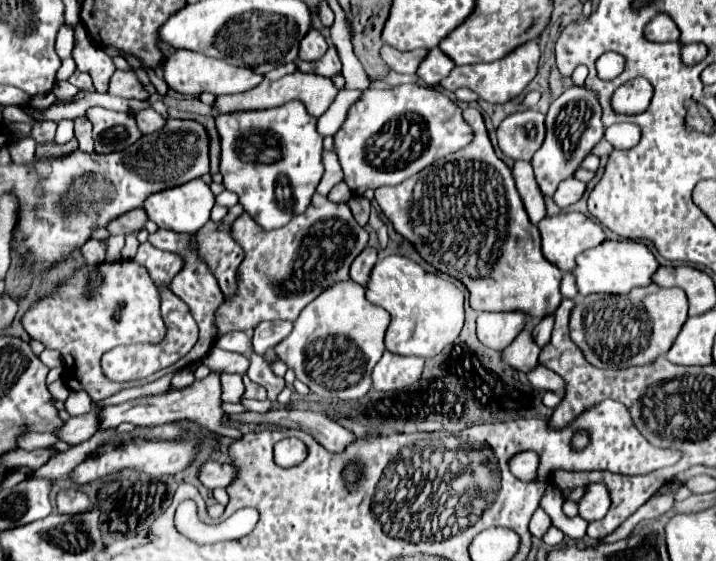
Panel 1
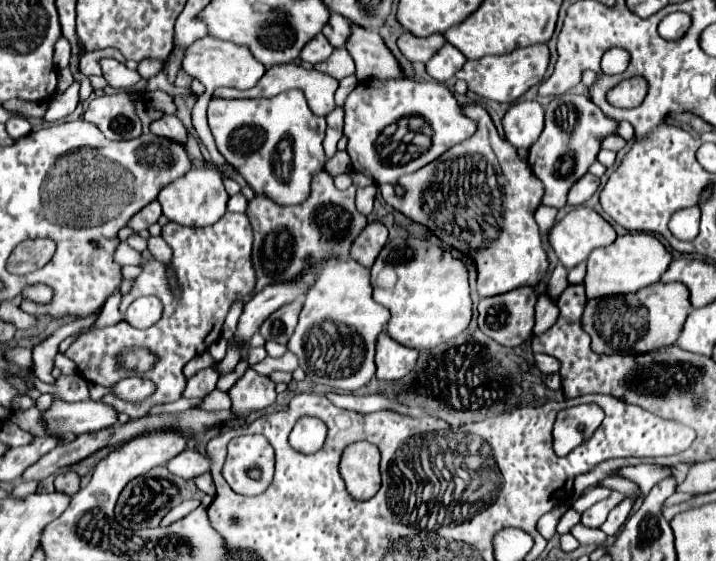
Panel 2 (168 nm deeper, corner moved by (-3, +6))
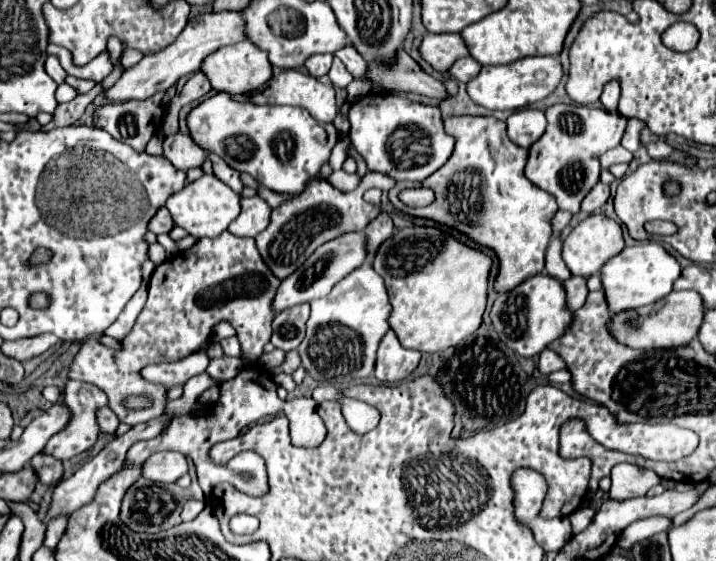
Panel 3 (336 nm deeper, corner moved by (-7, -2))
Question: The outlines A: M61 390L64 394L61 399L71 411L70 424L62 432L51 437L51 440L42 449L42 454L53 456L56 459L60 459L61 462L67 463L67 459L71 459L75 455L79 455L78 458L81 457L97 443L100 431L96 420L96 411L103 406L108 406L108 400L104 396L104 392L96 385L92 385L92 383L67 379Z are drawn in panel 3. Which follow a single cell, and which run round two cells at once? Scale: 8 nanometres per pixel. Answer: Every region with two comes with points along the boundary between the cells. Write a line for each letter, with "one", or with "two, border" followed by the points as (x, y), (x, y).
A: one

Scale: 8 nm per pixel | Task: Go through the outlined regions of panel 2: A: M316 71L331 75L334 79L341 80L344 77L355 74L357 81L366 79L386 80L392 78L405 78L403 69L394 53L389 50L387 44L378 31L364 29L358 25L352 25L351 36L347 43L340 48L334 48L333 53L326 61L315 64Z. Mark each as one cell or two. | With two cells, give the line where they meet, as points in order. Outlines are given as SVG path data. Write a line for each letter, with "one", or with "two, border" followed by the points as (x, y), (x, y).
A: two, border (344, 45), (352, 58), (354, 73)

